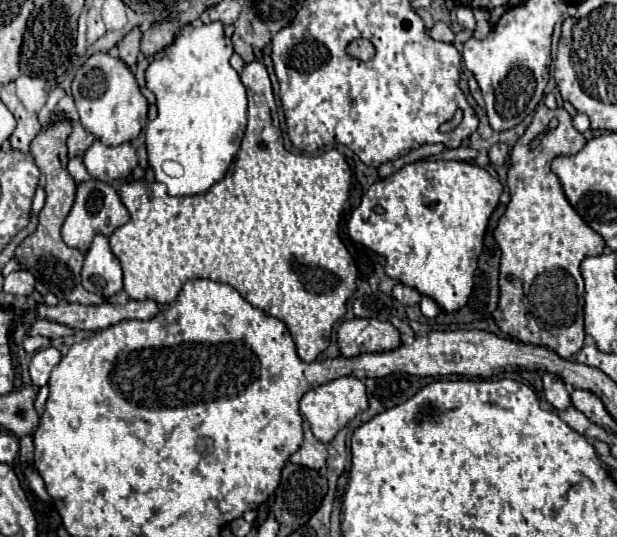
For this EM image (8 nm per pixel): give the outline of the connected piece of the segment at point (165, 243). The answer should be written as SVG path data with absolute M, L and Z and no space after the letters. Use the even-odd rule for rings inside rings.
M249 130L227 176L201 196L173 198L159 182L125 182L119 188L119 196L131 220L113 232L109 248L121 262L123 290L129 298L151 298L165 306L175 302L187 280L209 278L227 282L267 316L285 322L299 358L313 362L317 354L327 348L333 324L345 314L347 300L357 290L357 266L339 238L339 220L351 188L351 168L335 148L319 156L305 156L302 152L285 150L281 142L283 140L265 144L257 130ZM301 268L321 268L311 270L311 288L303 284Z

